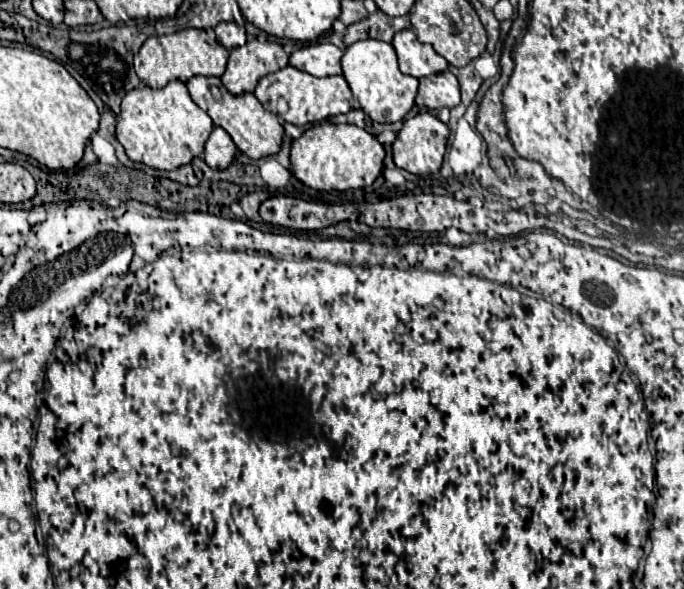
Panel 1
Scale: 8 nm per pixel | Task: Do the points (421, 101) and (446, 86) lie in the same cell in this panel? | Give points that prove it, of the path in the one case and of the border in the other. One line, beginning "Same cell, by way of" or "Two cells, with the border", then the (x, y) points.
Same cell, by way of (434, 89)

